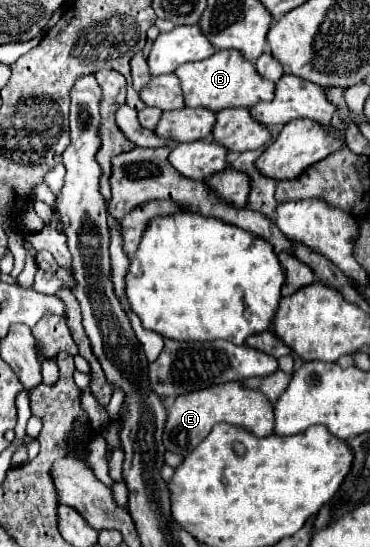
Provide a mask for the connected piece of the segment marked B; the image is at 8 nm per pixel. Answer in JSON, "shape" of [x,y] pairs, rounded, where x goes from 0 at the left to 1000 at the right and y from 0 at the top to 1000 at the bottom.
{"shape":[[[589,91],[557,110],[492,117],[470,135],[492,150],[503,194],[573,197],[578,205],[605,201],[605,197],[627,197],[627,194],[681,197],[697,186],[735,183],[741,165],[746,165],[746,154],[730,150],[724,143],[703,139],[697,128],[686,124],[686,113],[665,110],[649,91]]]}

